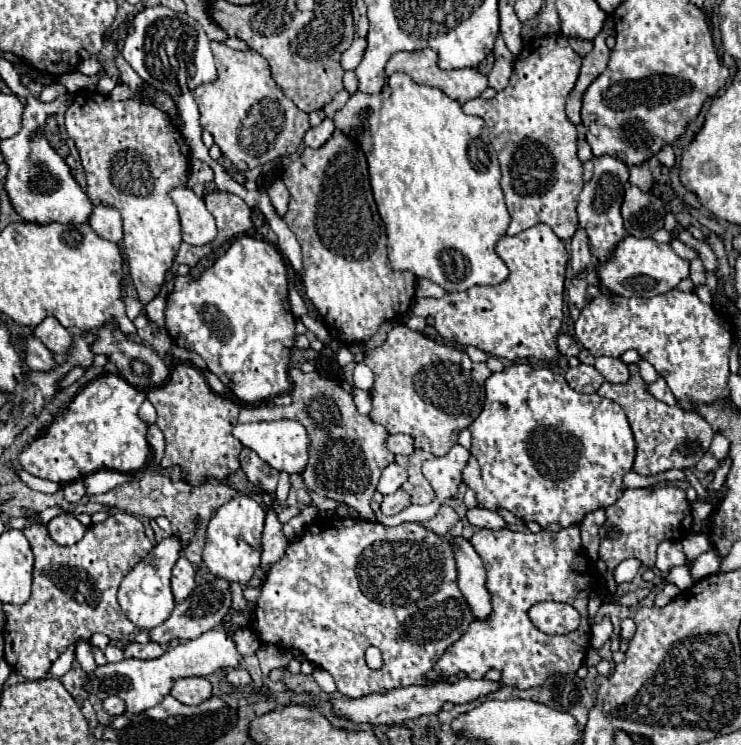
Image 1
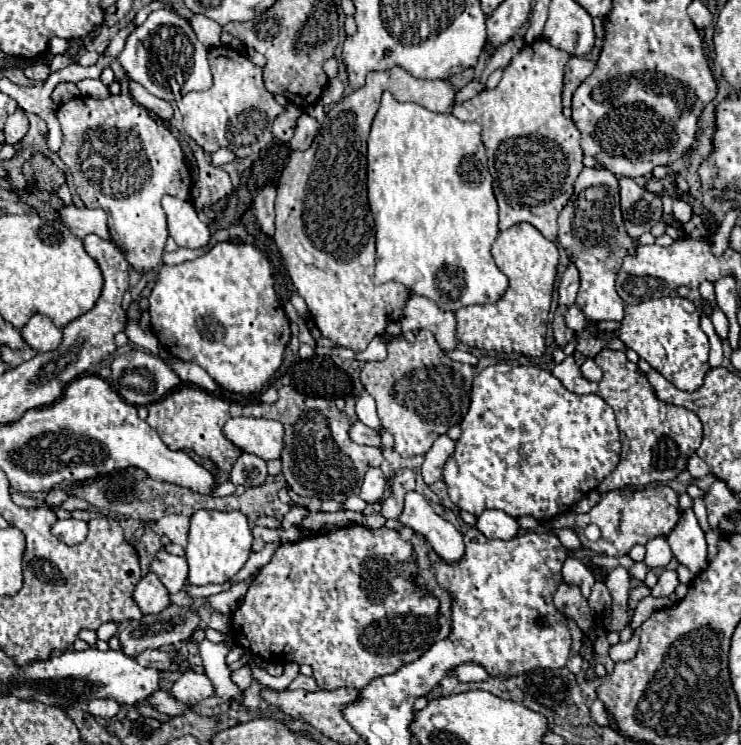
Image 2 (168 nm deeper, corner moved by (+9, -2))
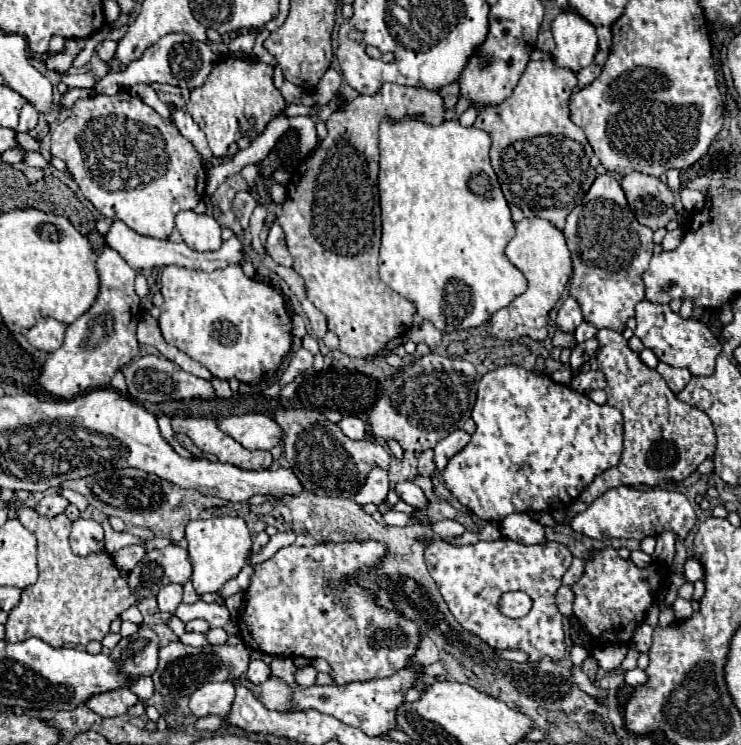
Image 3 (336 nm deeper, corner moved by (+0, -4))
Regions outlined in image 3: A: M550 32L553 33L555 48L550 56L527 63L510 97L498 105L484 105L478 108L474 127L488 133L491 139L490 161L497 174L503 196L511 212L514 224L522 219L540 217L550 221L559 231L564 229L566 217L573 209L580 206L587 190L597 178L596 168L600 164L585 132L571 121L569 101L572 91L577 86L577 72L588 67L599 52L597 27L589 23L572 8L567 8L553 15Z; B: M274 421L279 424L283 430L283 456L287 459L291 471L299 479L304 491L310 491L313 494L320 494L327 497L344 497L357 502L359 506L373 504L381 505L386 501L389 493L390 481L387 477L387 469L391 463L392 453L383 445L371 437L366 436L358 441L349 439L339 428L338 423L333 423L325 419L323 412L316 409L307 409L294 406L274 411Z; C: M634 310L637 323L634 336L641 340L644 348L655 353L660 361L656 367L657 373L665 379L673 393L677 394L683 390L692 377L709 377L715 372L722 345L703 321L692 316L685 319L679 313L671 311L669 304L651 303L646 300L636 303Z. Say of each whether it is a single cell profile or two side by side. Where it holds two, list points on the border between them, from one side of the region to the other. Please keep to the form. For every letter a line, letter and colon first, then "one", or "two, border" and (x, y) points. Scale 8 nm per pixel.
A: two, border (549, 56), (557, 64), (567, 66), (576, 73)
B: two, border (385, 470), (379, 467), (373, 468), (366, 475), (366, 479), (354, 495), (354, 499)
C: two, border (660, 362), (666, 362), (676, 367), (685, 367), (692, 376)

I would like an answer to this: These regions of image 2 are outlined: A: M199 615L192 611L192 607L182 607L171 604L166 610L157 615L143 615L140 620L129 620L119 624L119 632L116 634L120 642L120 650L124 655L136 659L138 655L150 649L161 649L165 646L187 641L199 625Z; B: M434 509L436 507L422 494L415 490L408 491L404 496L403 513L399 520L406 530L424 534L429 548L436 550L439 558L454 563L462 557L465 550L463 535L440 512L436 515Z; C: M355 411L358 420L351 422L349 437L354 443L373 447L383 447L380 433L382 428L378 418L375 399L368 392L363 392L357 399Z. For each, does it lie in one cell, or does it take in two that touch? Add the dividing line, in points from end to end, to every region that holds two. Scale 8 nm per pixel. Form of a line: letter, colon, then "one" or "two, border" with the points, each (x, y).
A: one
B: one
C: two, border (358, 420), (369, 426), (379, 435)

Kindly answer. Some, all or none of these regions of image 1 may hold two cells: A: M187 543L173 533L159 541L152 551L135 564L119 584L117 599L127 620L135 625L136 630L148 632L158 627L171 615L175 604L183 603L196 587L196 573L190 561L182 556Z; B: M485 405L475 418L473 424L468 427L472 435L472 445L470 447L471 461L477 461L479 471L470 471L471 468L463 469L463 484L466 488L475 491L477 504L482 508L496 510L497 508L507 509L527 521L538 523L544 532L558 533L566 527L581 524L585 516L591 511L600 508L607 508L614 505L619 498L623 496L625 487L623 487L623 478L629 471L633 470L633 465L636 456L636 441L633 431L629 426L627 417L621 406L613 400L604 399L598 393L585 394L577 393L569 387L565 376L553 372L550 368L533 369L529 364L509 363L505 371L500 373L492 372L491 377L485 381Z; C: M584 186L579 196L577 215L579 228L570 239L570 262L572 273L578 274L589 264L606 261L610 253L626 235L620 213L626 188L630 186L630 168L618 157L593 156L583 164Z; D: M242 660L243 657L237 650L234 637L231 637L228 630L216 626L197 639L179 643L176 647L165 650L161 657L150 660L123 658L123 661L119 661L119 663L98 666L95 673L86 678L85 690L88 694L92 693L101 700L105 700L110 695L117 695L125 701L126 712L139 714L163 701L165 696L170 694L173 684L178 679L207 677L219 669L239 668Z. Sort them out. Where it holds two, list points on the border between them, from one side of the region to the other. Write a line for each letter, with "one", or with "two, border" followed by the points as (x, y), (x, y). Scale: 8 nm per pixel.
A: two, border (181, 555), (174, 563), (170, 577), (171, 592), (176, 603)
B: one
C: two, border (579, 228), (581, 227), (586, 233), (593, 259)
D: one

